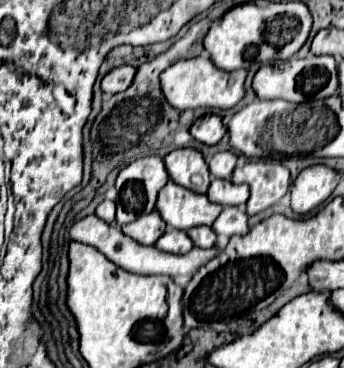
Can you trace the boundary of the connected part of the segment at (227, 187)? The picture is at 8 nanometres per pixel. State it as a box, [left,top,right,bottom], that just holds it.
[207,180,249,206]

